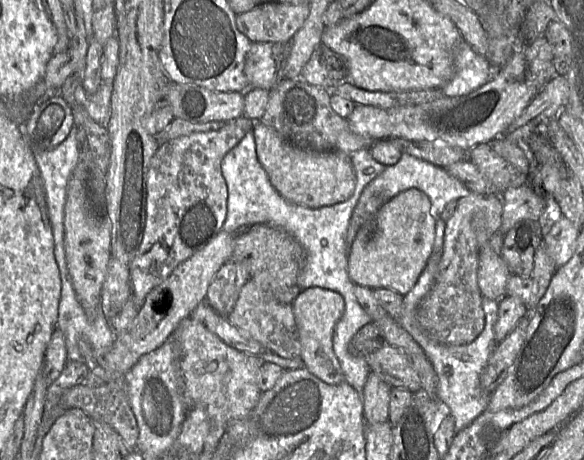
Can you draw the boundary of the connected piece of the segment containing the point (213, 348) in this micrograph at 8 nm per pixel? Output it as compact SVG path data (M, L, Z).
M206 302L200 303L194 311L175 329L170 338L178 342L180 348L180 369L183 380L183 396L189 408L202 407L211 422L214 419L231 421L246 416L258 403L261 391L257 385L257 375L263 364L259 355L242 352L226 344L218 336L210 332L204 324L204 317L212 310Z

